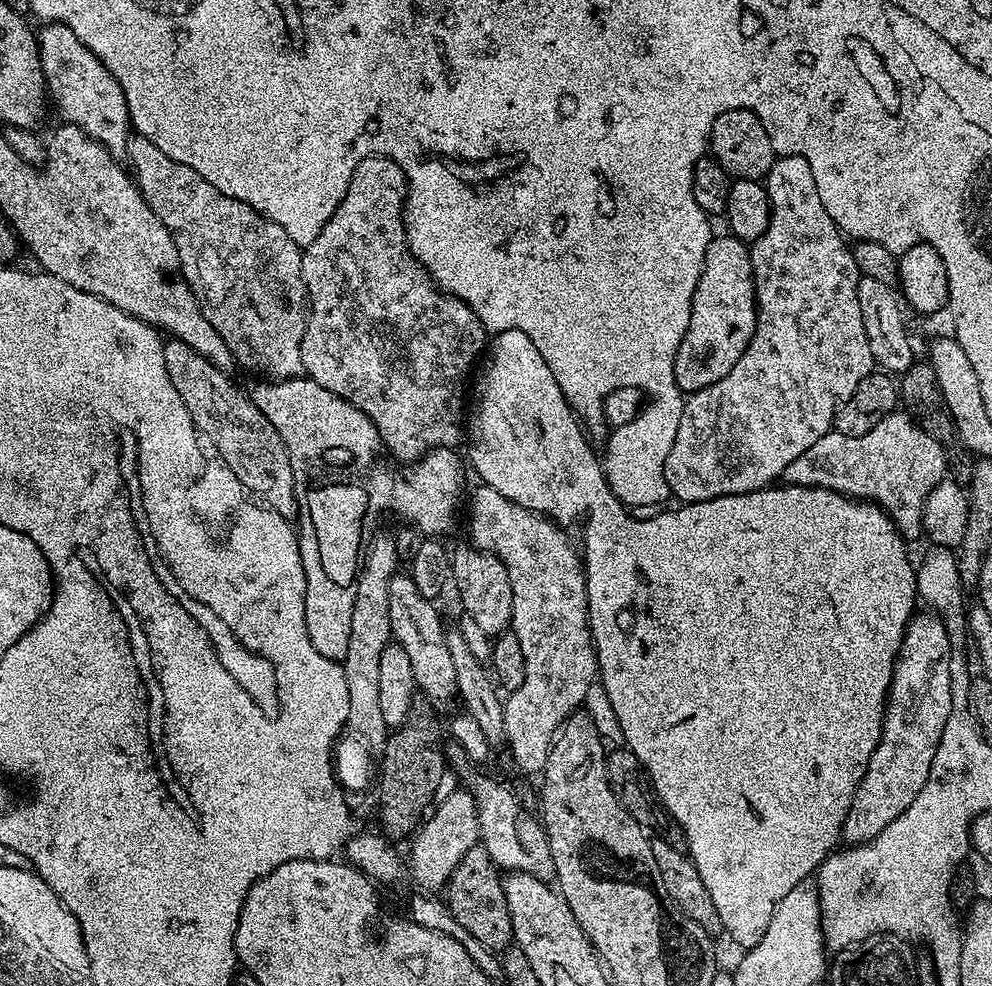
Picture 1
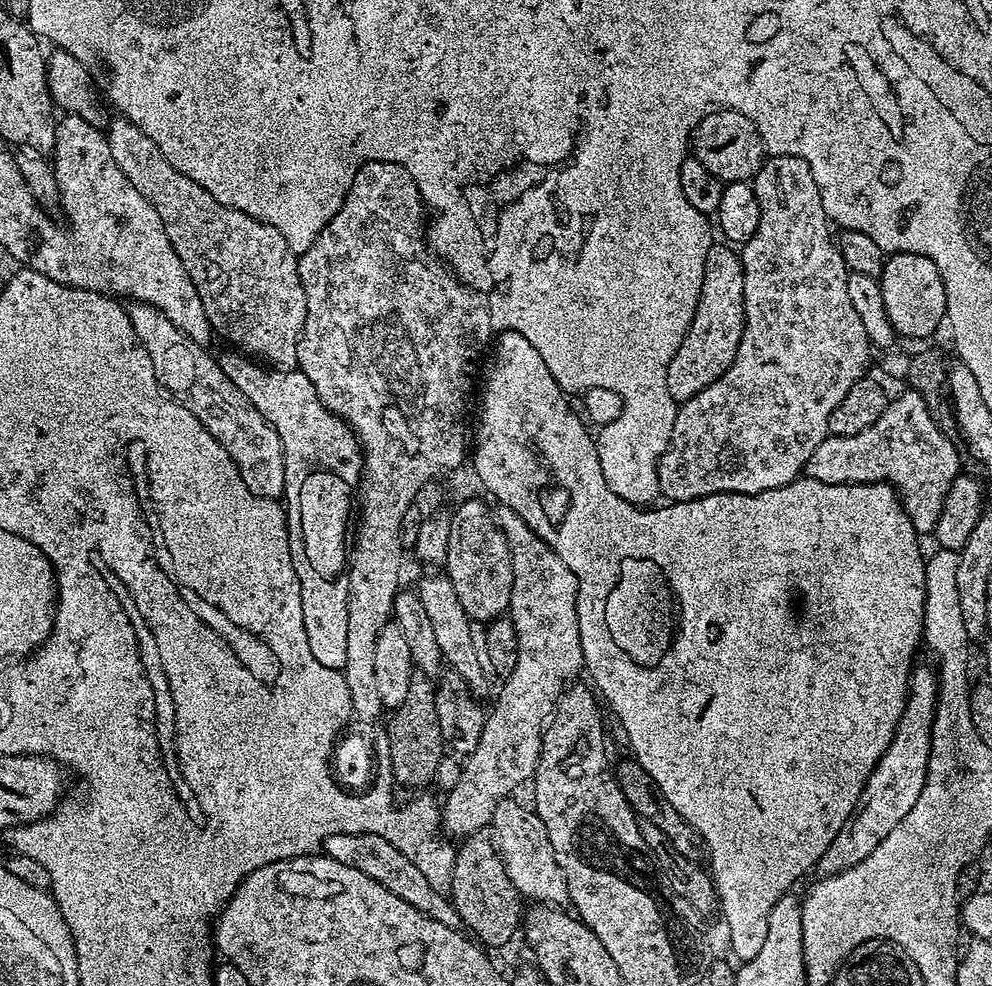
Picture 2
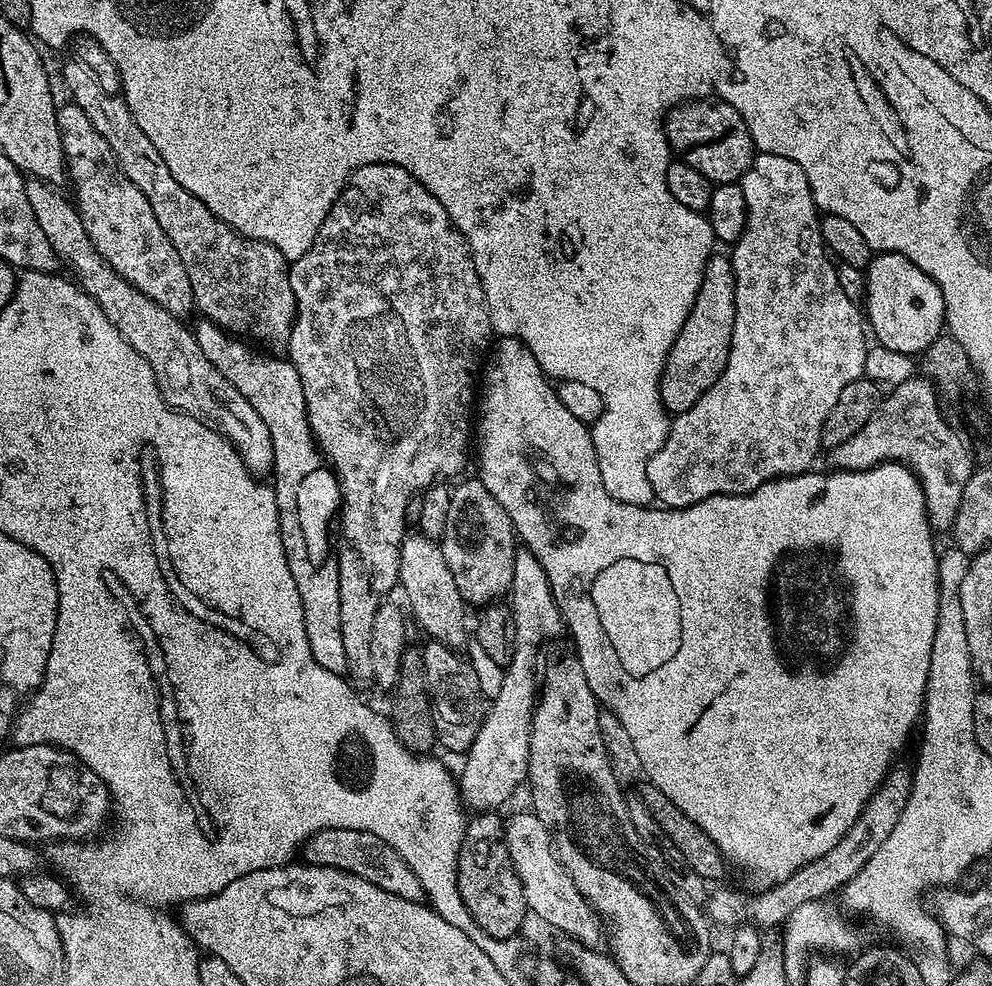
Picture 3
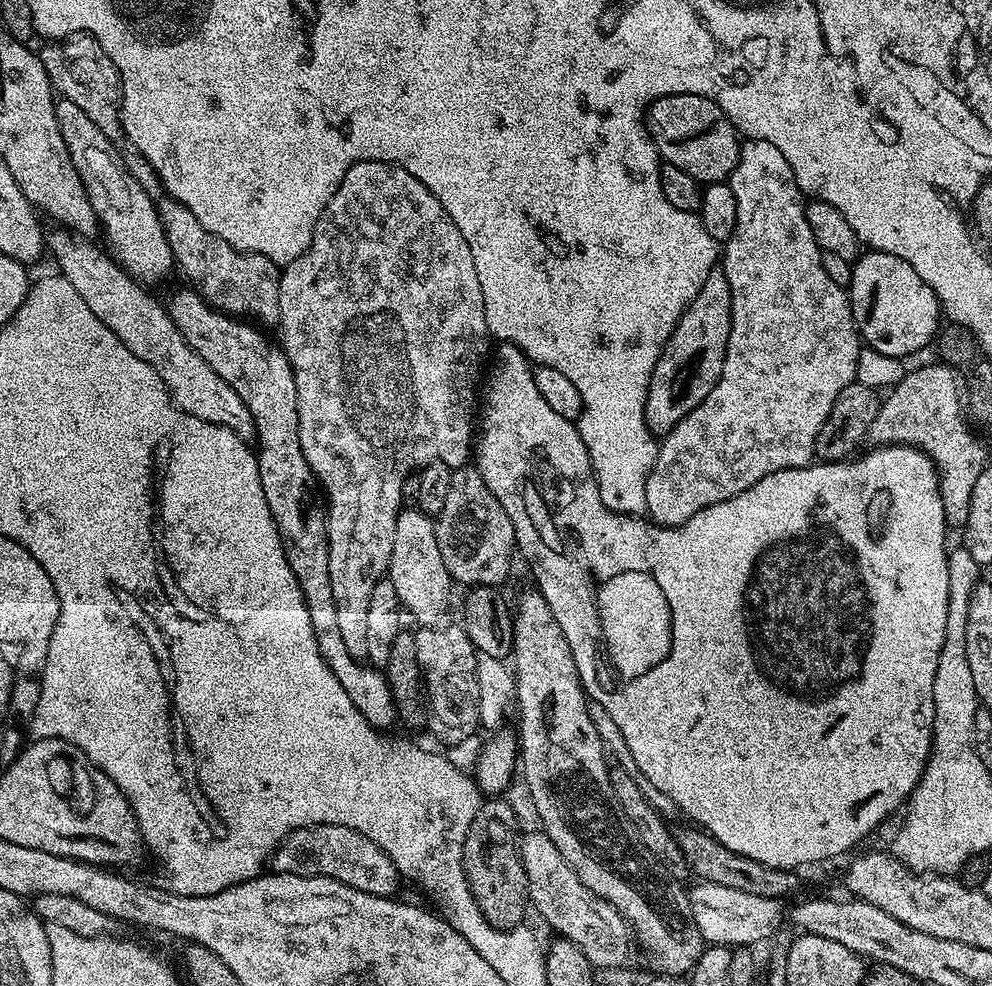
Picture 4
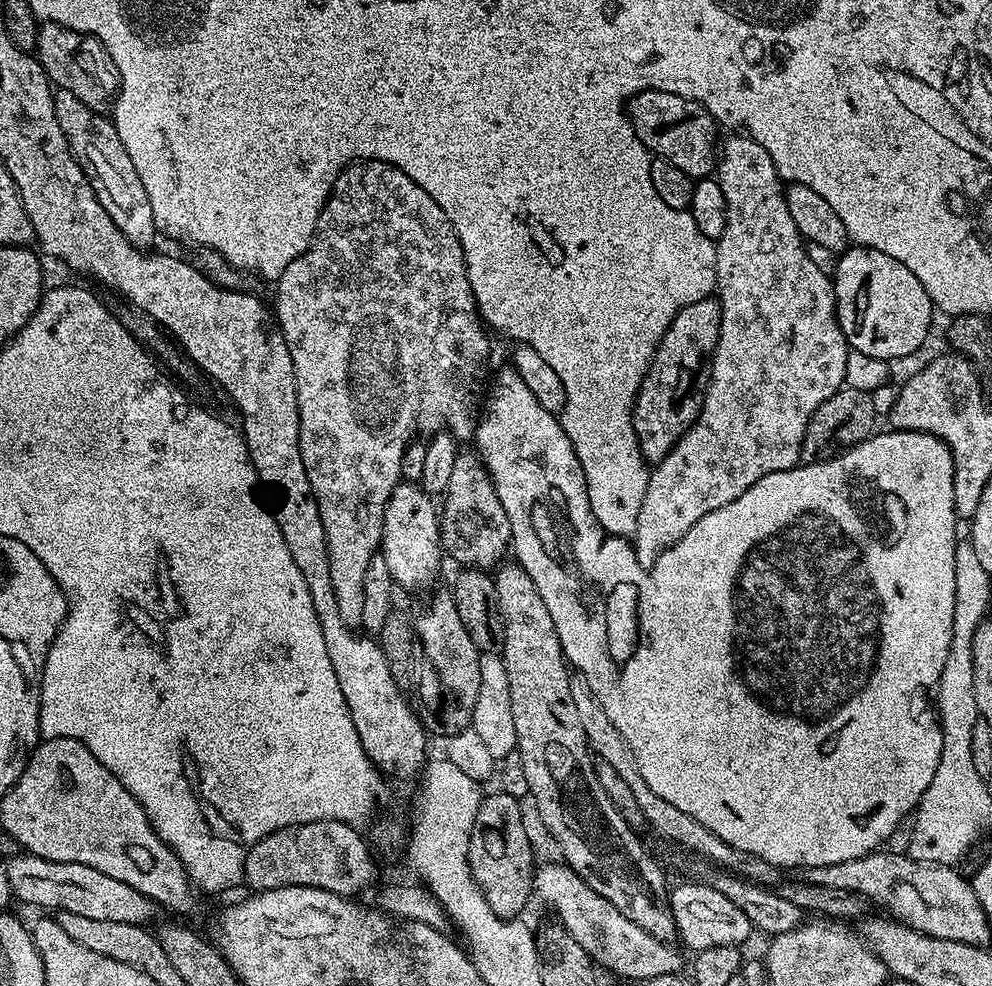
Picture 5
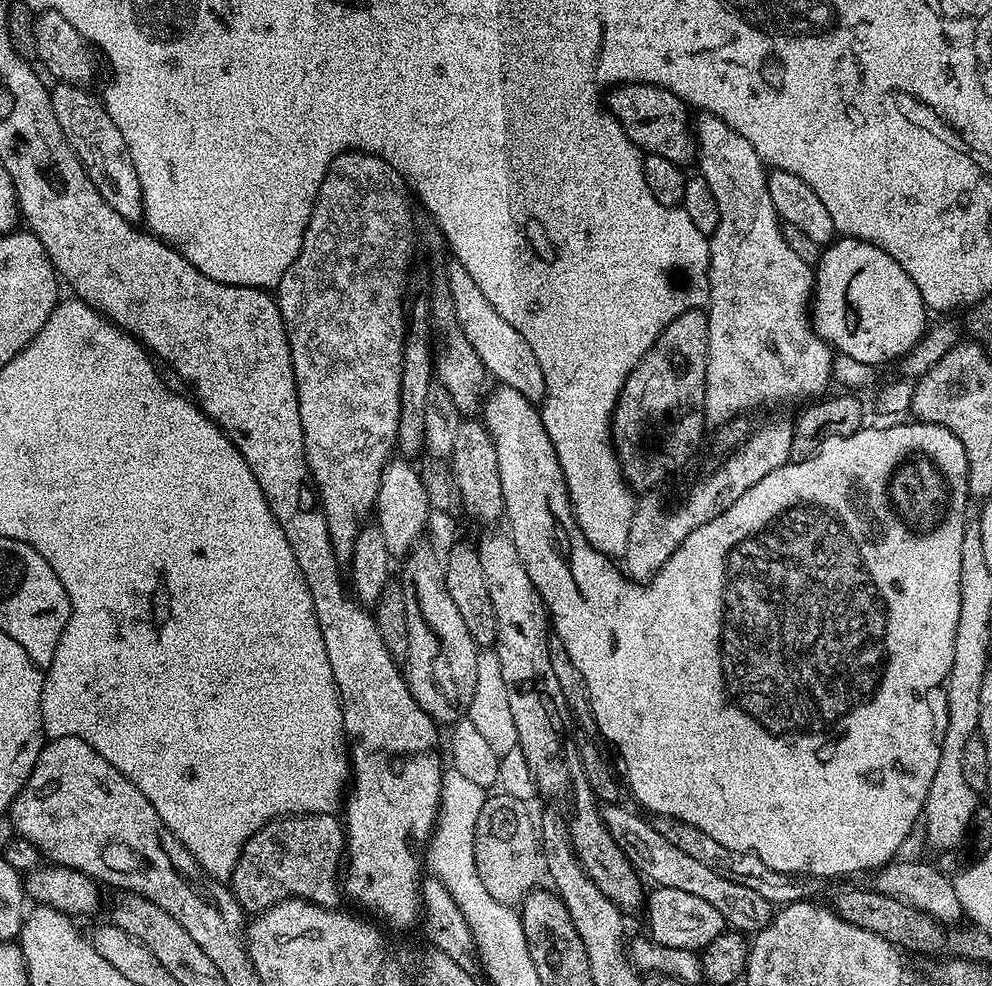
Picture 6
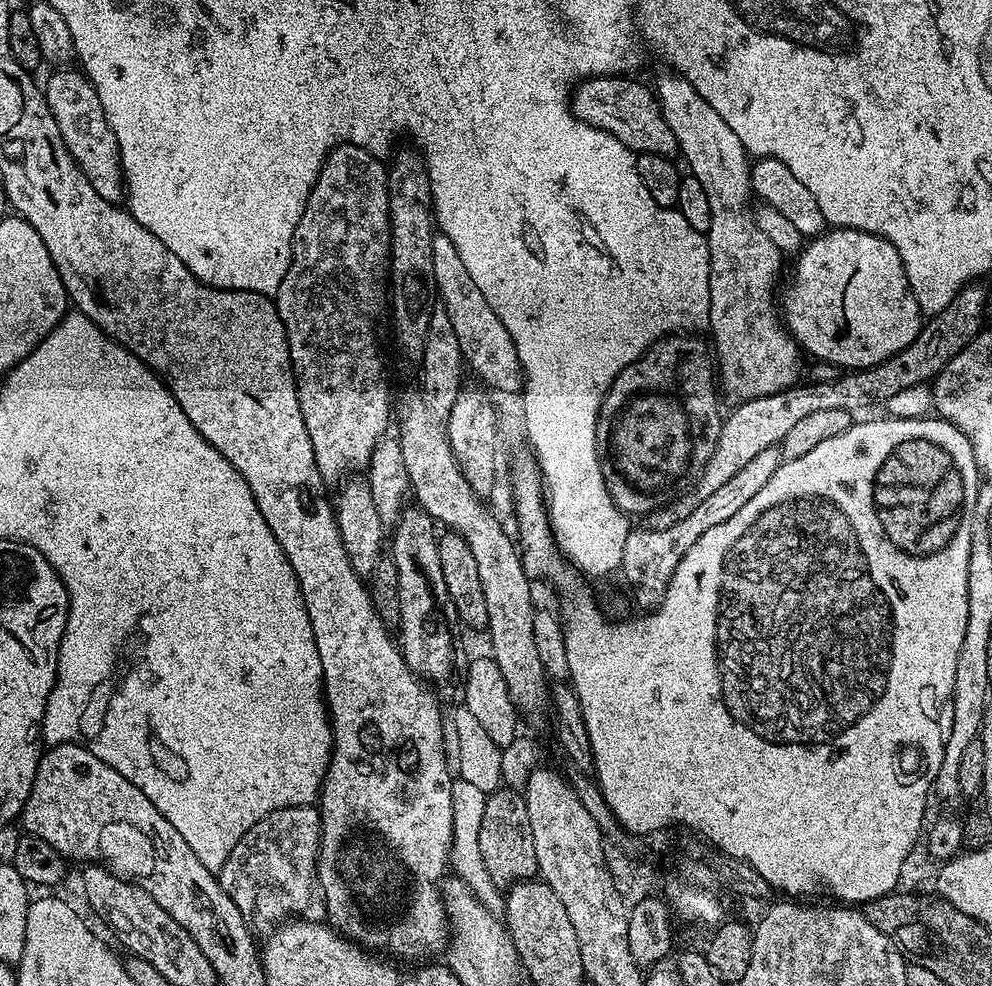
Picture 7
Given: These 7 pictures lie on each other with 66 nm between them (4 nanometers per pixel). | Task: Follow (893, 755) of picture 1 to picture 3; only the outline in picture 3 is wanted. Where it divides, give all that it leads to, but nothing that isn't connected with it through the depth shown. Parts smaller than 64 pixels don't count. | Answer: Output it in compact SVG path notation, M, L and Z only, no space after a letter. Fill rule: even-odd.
M897 767L888 773L887 778L881 782L879 790L870 797L868 804L864 807L862 814L854 822L854 826L848 831L837 845L831 850L826 850L822 858L814 858L802 870L798 870L786 882L775 884L774 887L761 891L759 894L752 894L747 900L740 892L731 892L728 888L720 888L711 893L706 901L706 916L713 925L732 924L731 926L740 926L747 921L749 925L757 929L772 928L783 925L798 906L806 902L815 900L825 901L831 892L839 893L852 879L874 858L878 851L878 846L890 837L890 830L894 830L898 818L908 801L908 795L912 789L912 772L909 769ZM748 916L748 920L746 919ZM716 923L716 924L715 924Z

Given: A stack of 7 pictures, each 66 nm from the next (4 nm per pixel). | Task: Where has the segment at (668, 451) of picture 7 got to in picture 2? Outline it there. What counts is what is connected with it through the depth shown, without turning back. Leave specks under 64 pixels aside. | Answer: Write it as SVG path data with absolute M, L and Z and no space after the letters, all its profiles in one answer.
M724 242L713 243L704 253L702 290L696 298L696 313L688 322L686 334L680 337L678 350L672 353L666 374L666 386L672 398L683 402L694 398L710 382L722 378L738 354L738 342L744 329L744 291L742 262L737 249Z

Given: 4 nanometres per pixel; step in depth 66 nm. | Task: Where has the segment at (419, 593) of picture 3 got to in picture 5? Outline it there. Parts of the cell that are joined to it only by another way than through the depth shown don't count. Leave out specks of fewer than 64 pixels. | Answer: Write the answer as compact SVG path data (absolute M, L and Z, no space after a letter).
M401 482L396 485L396 489L390 494L390 502L386 502L384 507L384 521L382 522L382 538L380 539L380 552L384 557L386 566L390 570L393 581L397 585L400 584L404 588L424 588L436 575L440 572L440 556L442 560L442 549L440 547L440 517L438 515L438 504L433 497L429 496L423 488L420 487L419 483L405 483Z

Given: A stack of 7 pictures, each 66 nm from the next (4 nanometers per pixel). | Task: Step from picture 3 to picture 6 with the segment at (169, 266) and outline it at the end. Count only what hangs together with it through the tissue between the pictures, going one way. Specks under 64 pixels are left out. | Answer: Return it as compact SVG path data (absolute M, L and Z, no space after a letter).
M57 83L55 87L51 89L54 118L58 118L58 126L62 126L62 134L86 170L90 182L94 182L98 194L102 194L102 198L106 198L106 202L118 210L118 214L122 214L122 218L133 222L143 221L142 188L138 186L138 176L134 174L128 144L122 138L122 130L114 126L112 113L104 109L97 97L95 100L88 93L87 87L62 83Z

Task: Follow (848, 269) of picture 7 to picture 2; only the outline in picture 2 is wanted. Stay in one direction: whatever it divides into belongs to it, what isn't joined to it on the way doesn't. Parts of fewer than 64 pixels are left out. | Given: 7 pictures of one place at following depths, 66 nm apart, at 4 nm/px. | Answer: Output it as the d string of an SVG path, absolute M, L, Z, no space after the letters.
M893 252L885 259L879 274L882 302L886 302L886 314L897 337L909 336L912 340L924 340L936 332L936 327L946 320L946 290L938 266L922 254Z

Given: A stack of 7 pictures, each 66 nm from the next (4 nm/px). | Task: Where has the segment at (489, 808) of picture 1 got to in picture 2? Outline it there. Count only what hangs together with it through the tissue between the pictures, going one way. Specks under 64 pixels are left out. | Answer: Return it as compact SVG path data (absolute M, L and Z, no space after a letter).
M505 798L494 806L490 835L496 848L500 851L502 862L508 871L510 882L514 882L523 897L549 906L564 906L569 903L566 878L562 874L562 866L558 866L558 858L554 846L550 846L550 834L546 834L546 826L542 818L531 807L519 804L516 798Z

